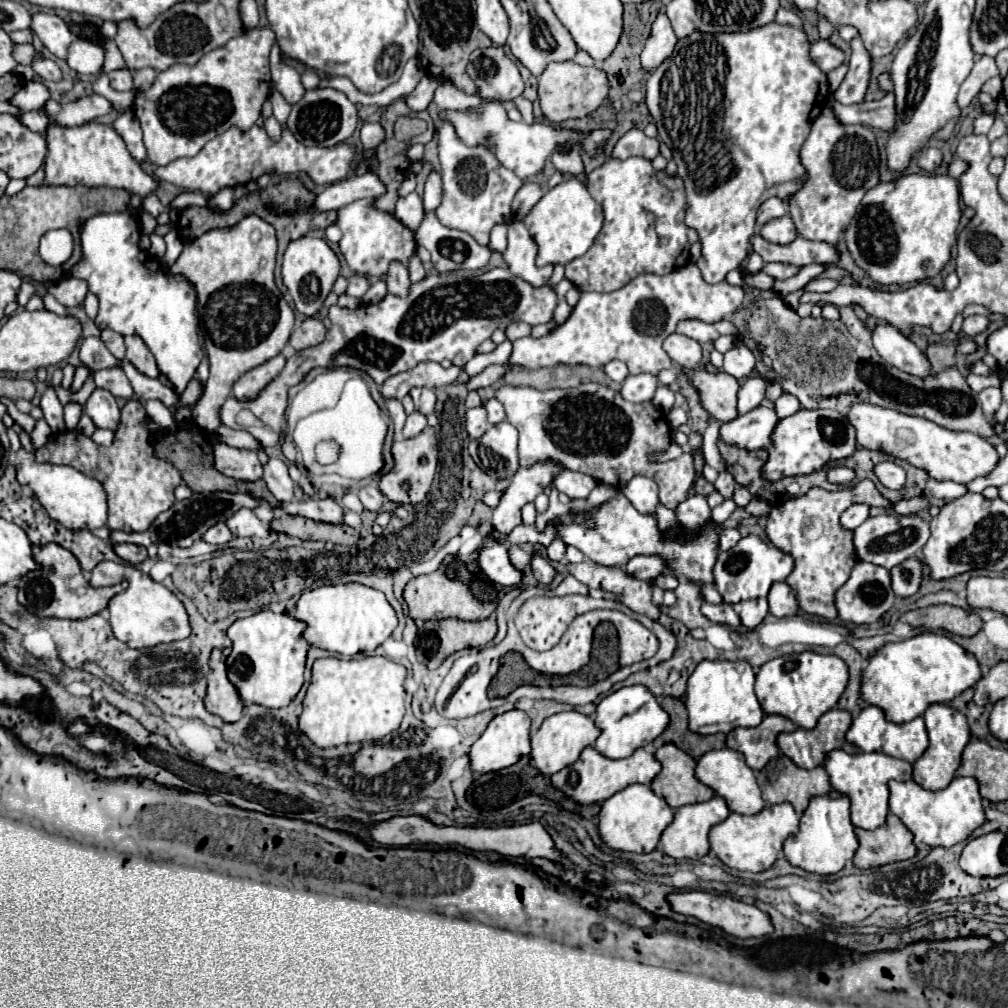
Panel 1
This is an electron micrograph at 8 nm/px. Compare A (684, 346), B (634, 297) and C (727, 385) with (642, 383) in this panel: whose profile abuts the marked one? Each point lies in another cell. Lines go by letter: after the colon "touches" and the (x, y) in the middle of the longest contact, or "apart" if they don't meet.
A: apart
B: touches (644, 372)
C: apart

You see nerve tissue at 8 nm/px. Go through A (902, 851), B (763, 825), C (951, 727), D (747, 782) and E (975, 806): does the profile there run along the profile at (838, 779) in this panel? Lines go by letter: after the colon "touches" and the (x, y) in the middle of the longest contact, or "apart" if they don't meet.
A: touches (875, 828)
B: apart
C: touches (912, 770)
D: apart
E: touches (888, 789)

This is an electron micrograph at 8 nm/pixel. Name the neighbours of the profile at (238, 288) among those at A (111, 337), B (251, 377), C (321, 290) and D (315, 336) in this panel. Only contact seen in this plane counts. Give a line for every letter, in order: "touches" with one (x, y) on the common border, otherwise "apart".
A: apart
B: touches (254, 367)
C: touches (293, 308)
D: touches (290, 335)

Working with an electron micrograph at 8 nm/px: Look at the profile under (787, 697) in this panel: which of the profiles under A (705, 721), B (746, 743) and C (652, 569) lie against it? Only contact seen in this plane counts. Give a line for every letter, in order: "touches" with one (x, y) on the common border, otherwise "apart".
A: touches (756, 695)
B: touches (782, 715)
C: apart

